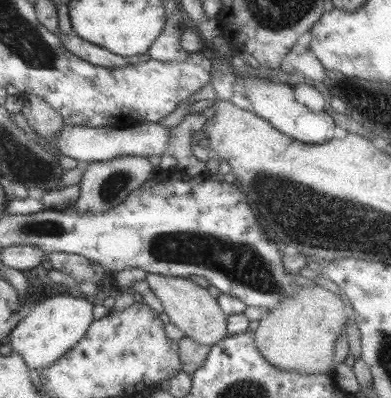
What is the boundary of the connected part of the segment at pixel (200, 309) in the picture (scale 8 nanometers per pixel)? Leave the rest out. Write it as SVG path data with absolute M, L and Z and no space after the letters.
M147 273L145 279L150 289L161 300L164 312L168 314L170 322L182 330L187 337L199 344L213 346L228 335L227 315L221 310L218 300L206 288L199 286L188 277Z

